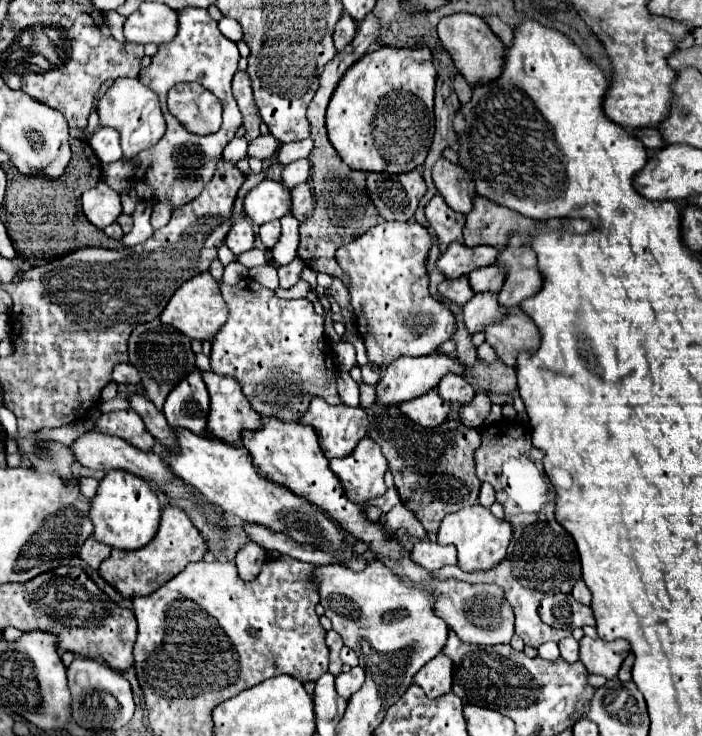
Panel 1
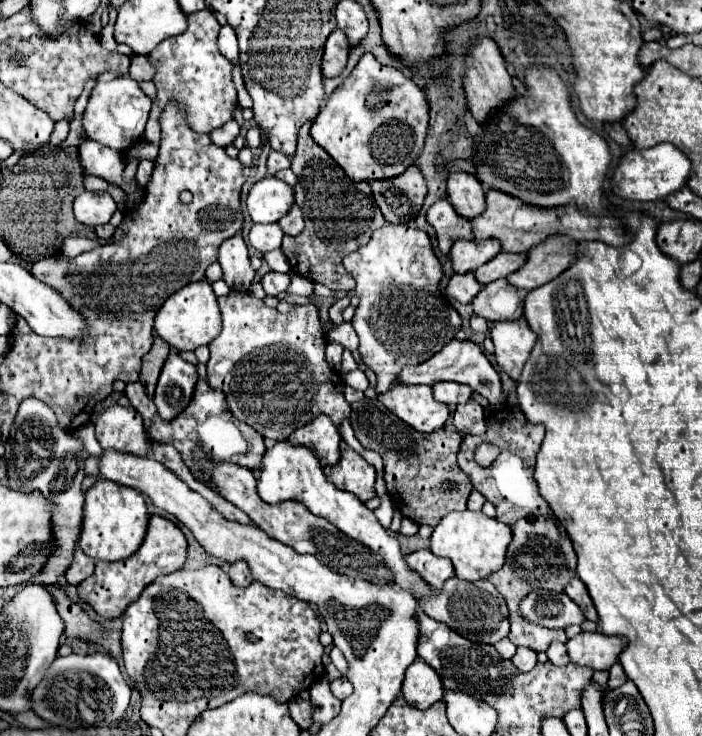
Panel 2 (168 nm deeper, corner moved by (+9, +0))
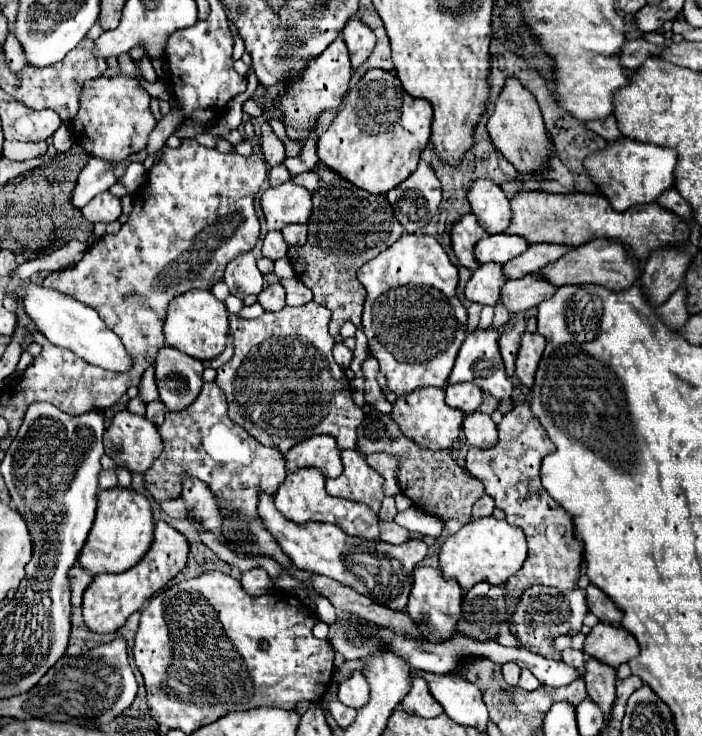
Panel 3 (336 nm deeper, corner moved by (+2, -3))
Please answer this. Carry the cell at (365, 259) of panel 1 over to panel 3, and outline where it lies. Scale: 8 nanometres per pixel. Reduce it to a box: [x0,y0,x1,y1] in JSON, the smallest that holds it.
[357,233,467,395]

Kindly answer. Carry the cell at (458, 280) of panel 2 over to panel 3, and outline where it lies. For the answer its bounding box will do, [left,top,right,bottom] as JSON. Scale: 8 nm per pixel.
[465,263,505,305]

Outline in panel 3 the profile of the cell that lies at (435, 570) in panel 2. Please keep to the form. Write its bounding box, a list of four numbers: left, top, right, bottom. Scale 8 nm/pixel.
[407,567,463,641]

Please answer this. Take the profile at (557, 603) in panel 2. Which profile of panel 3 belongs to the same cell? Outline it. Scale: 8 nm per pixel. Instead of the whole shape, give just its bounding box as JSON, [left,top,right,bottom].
[513,585,589,657]

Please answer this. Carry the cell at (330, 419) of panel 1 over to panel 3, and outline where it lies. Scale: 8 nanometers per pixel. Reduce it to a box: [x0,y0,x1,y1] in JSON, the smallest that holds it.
[287,435,343,477]

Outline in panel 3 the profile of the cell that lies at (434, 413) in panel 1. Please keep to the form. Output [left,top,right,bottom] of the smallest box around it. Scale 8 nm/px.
[391,387,463,449]

